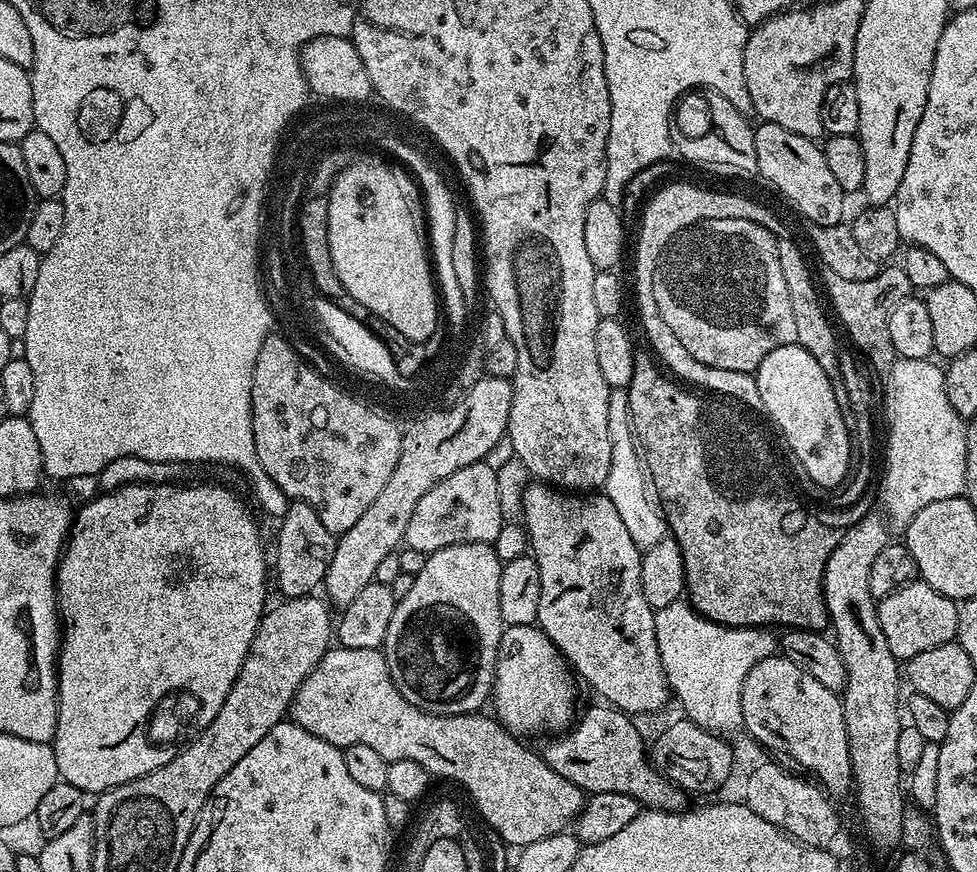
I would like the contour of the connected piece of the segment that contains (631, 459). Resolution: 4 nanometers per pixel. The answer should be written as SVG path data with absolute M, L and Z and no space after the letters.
M622 388L611 389L608 393L608 401L610 402L608 425L610 426L610 442L612 443L612 461L610 462L606 495L610 498L610 502L614 502L614 507L618 509L618 515L622 517L626 530L630 530L630 538L634 538L636 545L643 550L654 546L654 542L662 542L662 538L669 535L668 519L664 516L664 508L660 504L660 495L657 494L656 488L648 476L648 470L644 466L636 438L632 435L632 420L628 417L627 391Z

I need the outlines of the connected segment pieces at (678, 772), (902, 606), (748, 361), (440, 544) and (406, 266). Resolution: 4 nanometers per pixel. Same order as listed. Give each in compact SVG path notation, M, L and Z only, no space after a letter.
M687 718L672 723L650 748L656 770L686 792L712 792L726 783L734 768L734 752L727 739L703 730Z
M923 582L907 584L888 596L879 597L876 609L882 634L886 634L890 654L894 654L897 662L907 662L914 654L922 654L922 650L934 650L934 646L956 640L960 613L957 601L946 594L938 594L938 590Z
M710 218L709 220L699 220L698 223L681 230L668 243L668 247L660 253L650 294L658 306L662 322L666 322L666 326L670 326L670 334L674 334L674 338L679 339L680 347L685 348L687 353L694 358L698 358L698 362L718 370L755 373L756 367L760 365L762 358L766 358L766 354L770 354L770 350L778 350L778 346L790 346L796 343L798 329L794 322L794 309L790 306L790 290L786 290L786 277L782 275L782 262L776 242L776 236L770 234L770 230L758 226L758 222L750 222L746 218Z
M480 461L460 467L422 496L418 505L414 506L413 517L406 526L404 544L426 554L450 545L492 544L503 525L496 469Z
M348 163L326 193L330 258L334 258L334 270L350 298L358 298L373 317L377 316L408 340L428 340L438 332L438 289L421 225L420 228L416 225L399 182L386 165L358 163Z

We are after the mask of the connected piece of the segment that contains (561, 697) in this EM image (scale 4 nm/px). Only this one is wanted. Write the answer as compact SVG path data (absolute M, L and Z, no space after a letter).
M523 624L505 627L496 655L494 716L509 732L525 738L531 732L559 734L565 731L578 712L575 683L577 681L567 660L539 626Z

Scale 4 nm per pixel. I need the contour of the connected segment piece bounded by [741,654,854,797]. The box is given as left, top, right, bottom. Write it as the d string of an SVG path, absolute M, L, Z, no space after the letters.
M782 654L758 662L742 686L741 712L743 727L758 743L797 760L806 771L817 776L812 775L833 797L853 791L850 746L841 697L826 690L818 678L810 678L802 666L794 666L794 662Z

